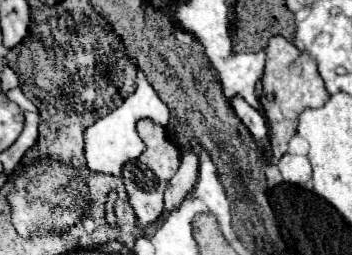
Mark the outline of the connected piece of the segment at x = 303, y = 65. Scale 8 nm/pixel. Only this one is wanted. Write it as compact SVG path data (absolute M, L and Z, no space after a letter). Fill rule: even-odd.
M273 36L265 48L267 60L265 60L265 70L263 70L263 112L269 124L269 138L271 138L271 148L273 148L273 160L279 160L287 152L287 142L297 130L297 116L305 108L319 108L323 102L327 102L329 94L323 86L323 78L319 78L315 60L307 54L301 52L293 42L285 40L283 36Z

